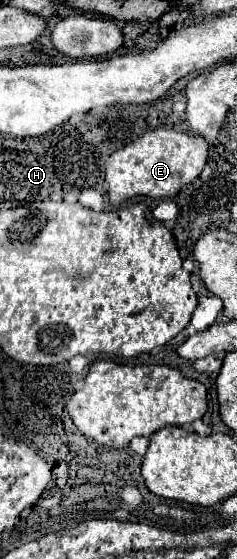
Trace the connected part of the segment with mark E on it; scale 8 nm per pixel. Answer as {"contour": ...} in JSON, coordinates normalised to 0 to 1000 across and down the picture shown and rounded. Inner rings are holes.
{"contour":[[[734,231],[624,234],[447,284],[456,356],[498,370],[582,349],[641,356],[734,352],[785,327],[810,327],[852,309],[869,284],[878,256],[835,242],[751,238]]]}

